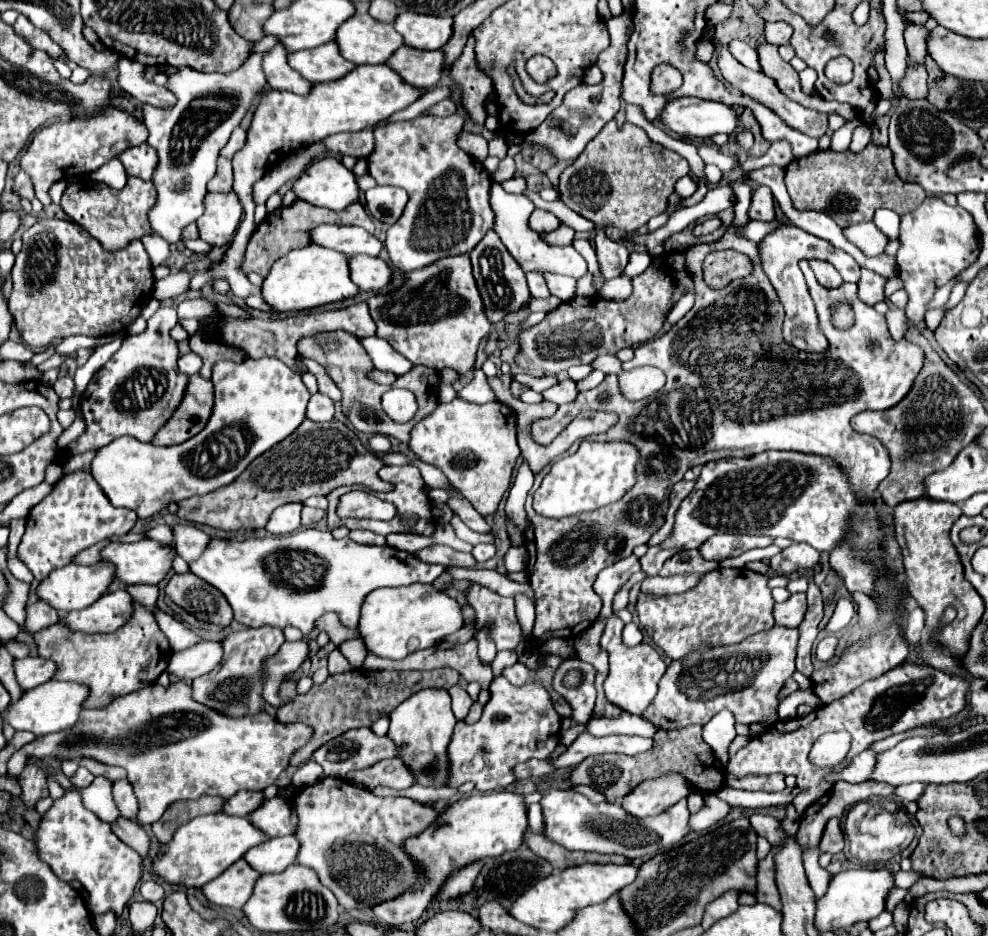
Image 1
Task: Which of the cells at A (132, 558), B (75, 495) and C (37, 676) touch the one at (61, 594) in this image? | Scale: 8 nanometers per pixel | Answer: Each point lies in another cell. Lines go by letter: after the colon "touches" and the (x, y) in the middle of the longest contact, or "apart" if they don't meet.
A: touches (112, 564)
B: touches (55, 570)
C: apart

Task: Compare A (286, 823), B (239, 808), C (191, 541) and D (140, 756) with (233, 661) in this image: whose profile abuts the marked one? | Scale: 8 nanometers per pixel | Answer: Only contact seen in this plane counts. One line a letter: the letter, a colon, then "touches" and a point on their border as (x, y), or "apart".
A: apart
B: apart
C: apart
D: touches (218, 711)

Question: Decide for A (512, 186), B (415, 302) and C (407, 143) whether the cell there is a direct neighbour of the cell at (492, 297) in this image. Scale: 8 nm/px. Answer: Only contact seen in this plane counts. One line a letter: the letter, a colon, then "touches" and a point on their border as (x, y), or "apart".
A: apart
B: touches (478, 291)
C: touches (479, 241)

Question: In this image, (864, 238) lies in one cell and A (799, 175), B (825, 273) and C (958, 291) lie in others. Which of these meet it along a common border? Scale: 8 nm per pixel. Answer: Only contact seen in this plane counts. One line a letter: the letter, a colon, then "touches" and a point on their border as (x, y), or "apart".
A: touches (857, 223)
B: apart
C: apart

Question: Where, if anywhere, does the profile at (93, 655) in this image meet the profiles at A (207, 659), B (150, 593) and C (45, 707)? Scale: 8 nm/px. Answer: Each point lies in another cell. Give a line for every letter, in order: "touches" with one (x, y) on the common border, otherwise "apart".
A: touches (168, 661)
B: touches (143, 605)
C: touches (77, 683)

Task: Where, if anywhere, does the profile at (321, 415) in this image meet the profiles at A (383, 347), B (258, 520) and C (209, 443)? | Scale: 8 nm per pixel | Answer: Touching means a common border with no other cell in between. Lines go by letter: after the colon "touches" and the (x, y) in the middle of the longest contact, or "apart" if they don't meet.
A: apart
B: touches (319, 421)
C: touches (306, 406)

